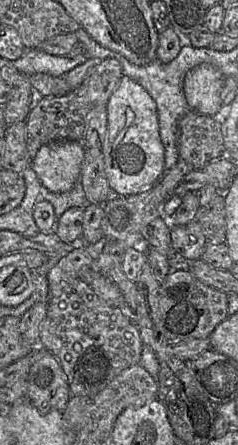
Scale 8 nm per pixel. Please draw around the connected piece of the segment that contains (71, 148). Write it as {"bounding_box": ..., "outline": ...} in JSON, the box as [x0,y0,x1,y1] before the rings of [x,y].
{"bounding_box":[31,140,84,193],"outline":[[[60,140],[41,146],[31,165],[42,186],[63,193],[73,188],[81,175],[84,160],[81,141]]]}

